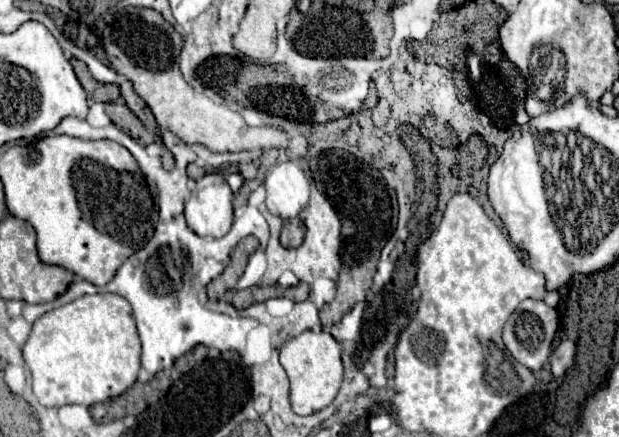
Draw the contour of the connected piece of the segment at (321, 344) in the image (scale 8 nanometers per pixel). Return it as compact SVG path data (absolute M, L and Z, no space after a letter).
M306 330L300 336L292 338L282 350L280 350L280 364L284 366L288 378L290 378L290 400L292 408L300 416L314 414L322 408L326 408L344 378L344 368L342 368L342 348L340 344L332 338L330 332L314 332Z

